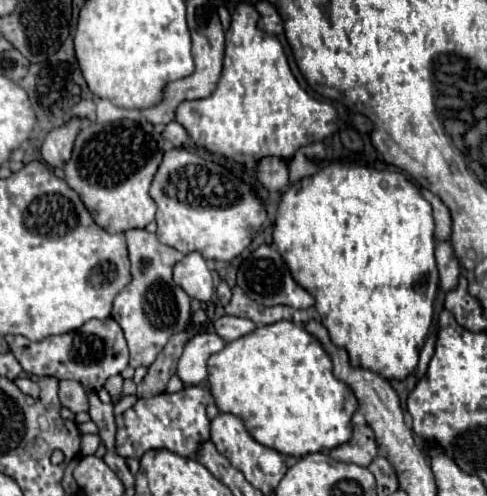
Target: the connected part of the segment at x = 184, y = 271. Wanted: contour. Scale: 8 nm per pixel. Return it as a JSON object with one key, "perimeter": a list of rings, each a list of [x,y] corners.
{"perimeter":[[[200,252],[186,254],[174,266],[174,282],[190,296],[200,302],[208,302],[214,294],[214,278],[206,258]]]}

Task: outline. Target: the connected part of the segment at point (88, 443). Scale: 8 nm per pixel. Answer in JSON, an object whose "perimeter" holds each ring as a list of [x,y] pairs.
{"perimeter":[[[86,434],[82,436],[82,454],[94,454],[96,448],[100,446],[100,436],[98,434]]]}

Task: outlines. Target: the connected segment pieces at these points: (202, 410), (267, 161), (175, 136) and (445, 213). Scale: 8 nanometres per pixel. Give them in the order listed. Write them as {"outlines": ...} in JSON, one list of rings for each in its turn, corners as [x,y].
{"outlines":[[[[184,386],[176,394],[158,394],[152,398],[140,398],[130,410],[116,416],[116,452],[124,458],[142,458],[148,450],[166,448],[182,458],[196,458],[200,446],[210,434],[210,420],[206,406],[210,402],[210,390],[204,386]]],[[[264,156],[258,162],[256,176],[262,186],[268,190],[286,190],[290,186],[290,176],[288,176],[290,160],[280,158],[280,156]]],[[[170,122],[166,128],[164,128],[164,132],[162,132],[162,136],[166,138],[166,140],[170,140],[174,146],[184,146],[184,142],[188,140],[188,132],[184,130],[184,126],[182,124],[178,124],[178,122]]],[[[422,190],[424,198],[432,204],[432,212],[434,212],[434,222],[436,222],[436,228],[434,228],[434,236],[436,240],[448,240],[450,234],[452,234],[452,218],[450,218],[450,210],[444,206],[444,202],[432,194],[430,190]]]]}

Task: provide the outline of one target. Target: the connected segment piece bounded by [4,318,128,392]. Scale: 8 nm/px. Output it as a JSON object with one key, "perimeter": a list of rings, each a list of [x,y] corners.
{"perimeter":[[[90,320],[76,332],[50,336],[42,342],[32,342],[24,336],[4,336],[8,348],[30,376],[56,376],[58,380],[76,380],[88,392],[98,392],[104,388],[106,380],[120,374],[128,366],[128,346],[124,340],[124,332],[112,320]]]}

